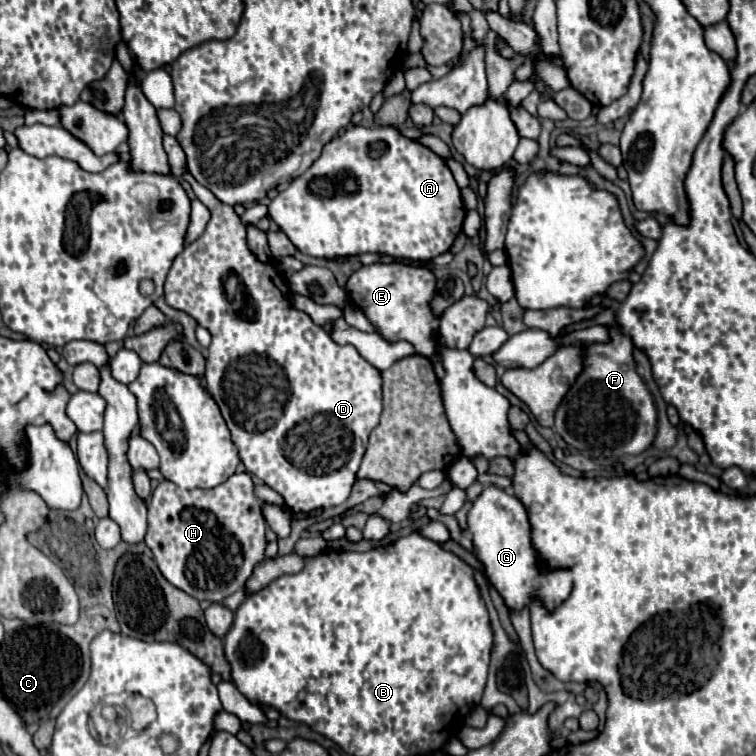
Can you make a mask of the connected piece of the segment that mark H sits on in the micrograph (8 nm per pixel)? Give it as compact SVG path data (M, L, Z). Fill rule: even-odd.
M247 472L231 476L227 484L221 484L213 490L193 490L181 492L175 484L163 480L157 490L153 492L147 510L149 510L149 528L145 536L145 544L151 548L153 558L163 572L163 576L177 586L179 590L187 592L197 600L211 600L223 602L227 596L237 592L245 586L247 578L251 576L255 564L259 564L265 556L265 518L263 518L263 504L253 492L253 482Z

